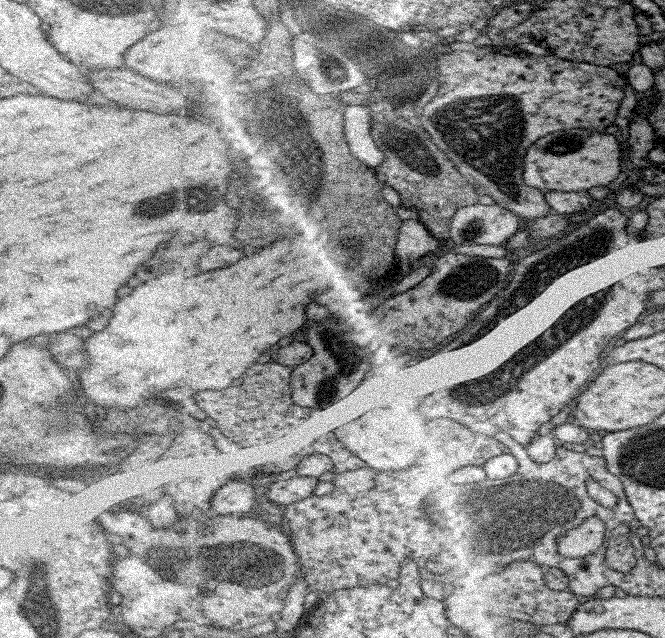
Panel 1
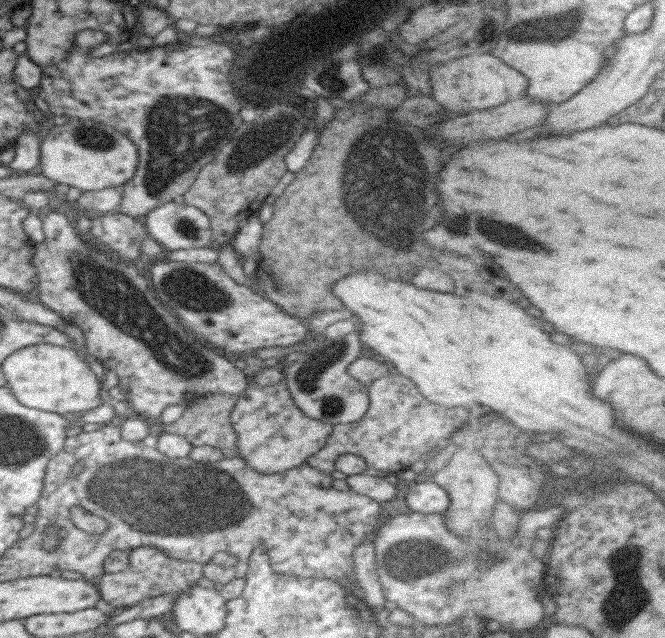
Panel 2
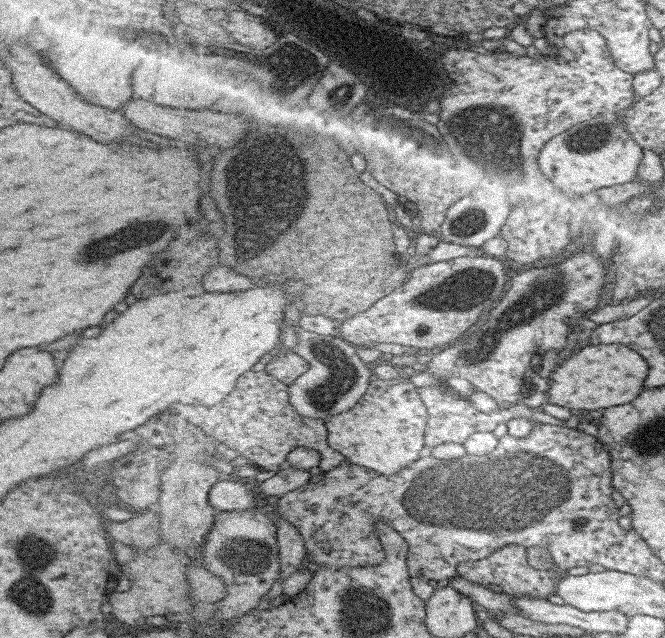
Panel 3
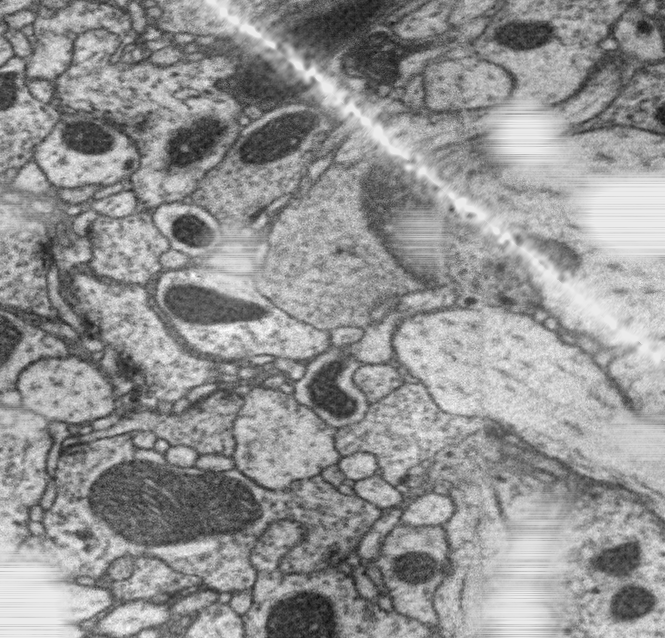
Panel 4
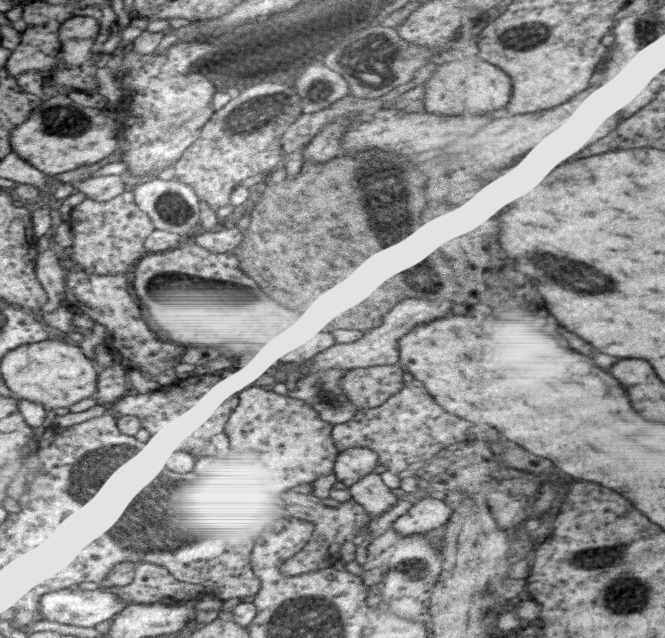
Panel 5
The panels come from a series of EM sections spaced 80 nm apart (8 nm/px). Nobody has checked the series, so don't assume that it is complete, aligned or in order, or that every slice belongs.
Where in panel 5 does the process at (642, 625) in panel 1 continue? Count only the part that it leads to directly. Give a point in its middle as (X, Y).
(79, 608)

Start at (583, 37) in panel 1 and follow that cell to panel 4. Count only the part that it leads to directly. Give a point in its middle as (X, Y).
(55, 29)

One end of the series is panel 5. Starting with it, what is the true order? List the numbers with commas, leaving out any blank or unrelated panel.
5, 4, 3, 2, 1

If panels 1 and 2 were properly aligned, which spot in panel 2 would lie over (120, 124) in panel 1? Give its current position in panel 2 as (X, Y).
(533, 148)

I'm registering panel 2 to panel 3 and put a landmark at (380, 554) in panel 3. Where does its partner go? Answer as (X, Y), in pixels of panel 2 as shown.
(274, 558)

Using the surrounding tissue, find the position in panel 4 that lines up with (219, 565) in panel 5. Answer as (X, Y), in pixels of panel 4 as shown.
(217, 558)

